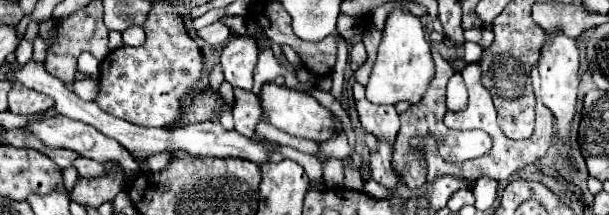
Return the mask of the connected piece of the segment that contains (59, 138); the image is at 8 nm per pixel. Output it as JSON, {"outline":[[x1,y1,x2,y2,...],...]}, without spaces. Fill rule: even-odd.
{"outline":[[57,115,53,119,45,119,45,121,33,121,31,125,25,127,27,131,31,131,35,137,39,137,47,147,63,147,63,149,71,149,75,153,79,153,81,157,89,157,89,159,95,159,99,163,107,163,107,161,119,161,119,165,123,165,125,173,127,175,135,175,139,171,139,165,137,161,131,157,131,153,127,155,127,149,123,149,123,145,119,145,115,139,111,137,103,137,103,133,99,133,95,127,87,125,87,123,81,123,81,121,75,121,75,119,69,119,69,117,63,117,63,115]]}

